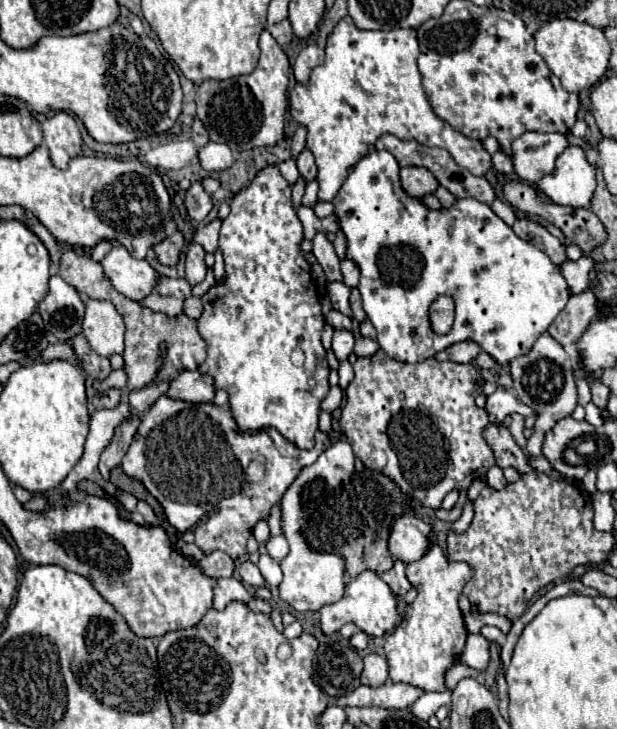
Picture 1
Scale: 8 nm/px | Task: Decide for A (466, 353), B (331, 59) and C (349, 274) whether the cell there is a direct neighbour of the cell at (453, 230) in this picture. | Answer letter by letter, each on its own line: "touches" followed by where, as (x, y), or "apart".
A: touches (459, 342)
B: touches (348, 175)
C: touches (358, 268)

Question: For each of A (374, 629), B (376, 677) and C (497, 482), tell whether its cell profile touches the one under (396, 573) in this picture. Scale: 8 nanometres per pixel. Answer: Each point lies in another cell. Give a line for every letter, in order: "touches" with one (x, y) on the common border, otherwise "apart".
A: touches (388, 586)
B: apart
C: apart

